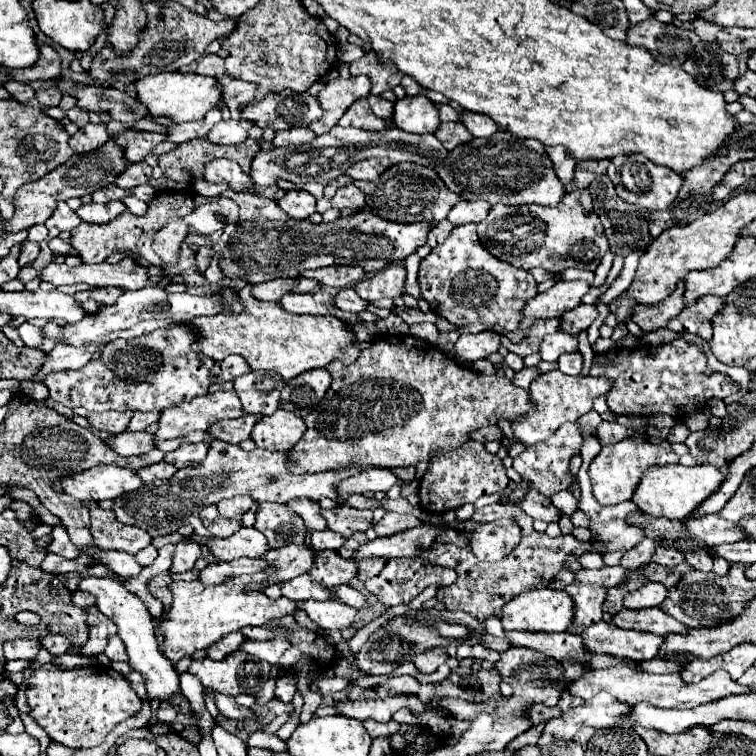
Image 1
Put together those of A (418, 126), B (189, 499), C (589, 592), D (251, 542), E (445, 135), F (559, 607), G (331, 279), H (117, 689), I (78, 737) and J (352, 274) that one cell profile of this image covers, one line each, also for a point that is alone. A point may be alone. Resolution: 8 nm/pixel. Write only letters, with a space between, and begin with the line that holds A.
A
B
C
D
E
F
G J
H I

